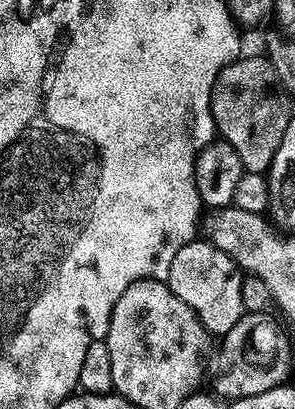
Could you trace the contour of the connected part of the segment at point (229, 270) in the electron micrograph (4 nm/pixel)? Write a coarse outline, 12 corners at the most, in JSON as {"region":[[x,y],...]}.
{"region":[[203,238],[166,283],[223,338],[245,313],[241,269]]}

